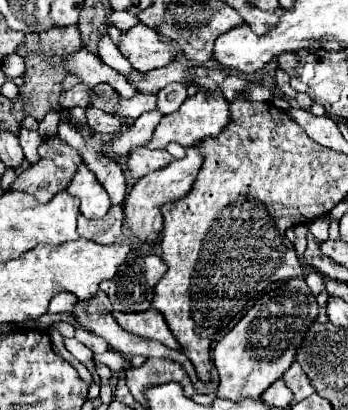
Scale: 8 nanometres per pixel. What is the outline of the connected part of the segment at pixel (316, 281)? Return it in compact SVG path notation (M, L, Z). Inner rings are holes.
M311 271L311 273L307 273L305 281L307 281L307 285L309 285L309 289L311 289L311 293L313 293L313 295L319 295L321 291L325 291L325 285L323 285L323 275L321 275L321 273Z

